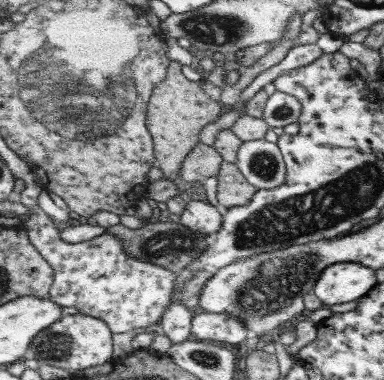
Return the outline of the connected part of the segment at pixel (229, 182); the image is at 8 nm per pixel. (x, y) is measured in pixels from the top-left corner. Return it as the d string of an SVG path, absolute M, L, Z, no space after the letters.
M224 161L218 178L217 198L225 209L246 206L254 198L259 188L250 184L236 163Z

